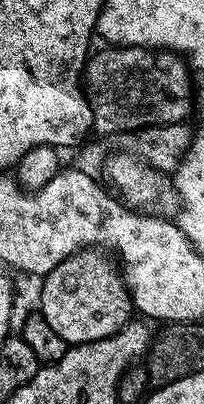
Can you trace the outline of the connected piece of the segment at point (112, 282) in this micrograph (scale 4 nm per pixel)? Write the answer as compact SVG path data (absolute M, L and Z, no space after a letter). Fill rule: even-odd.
M81 250L70 258L58 262L54 270L50 270L47 276L43 277L40 288L40 308L39 315L50 322L50 326L57 334L62 334L62 338L70 346L77 344L89 344L95 340L106 338L114 334L121 326L133 319L134 309L132 306L132 294L126 283L125 277L107 260L104 256L99 256L96 250Z

